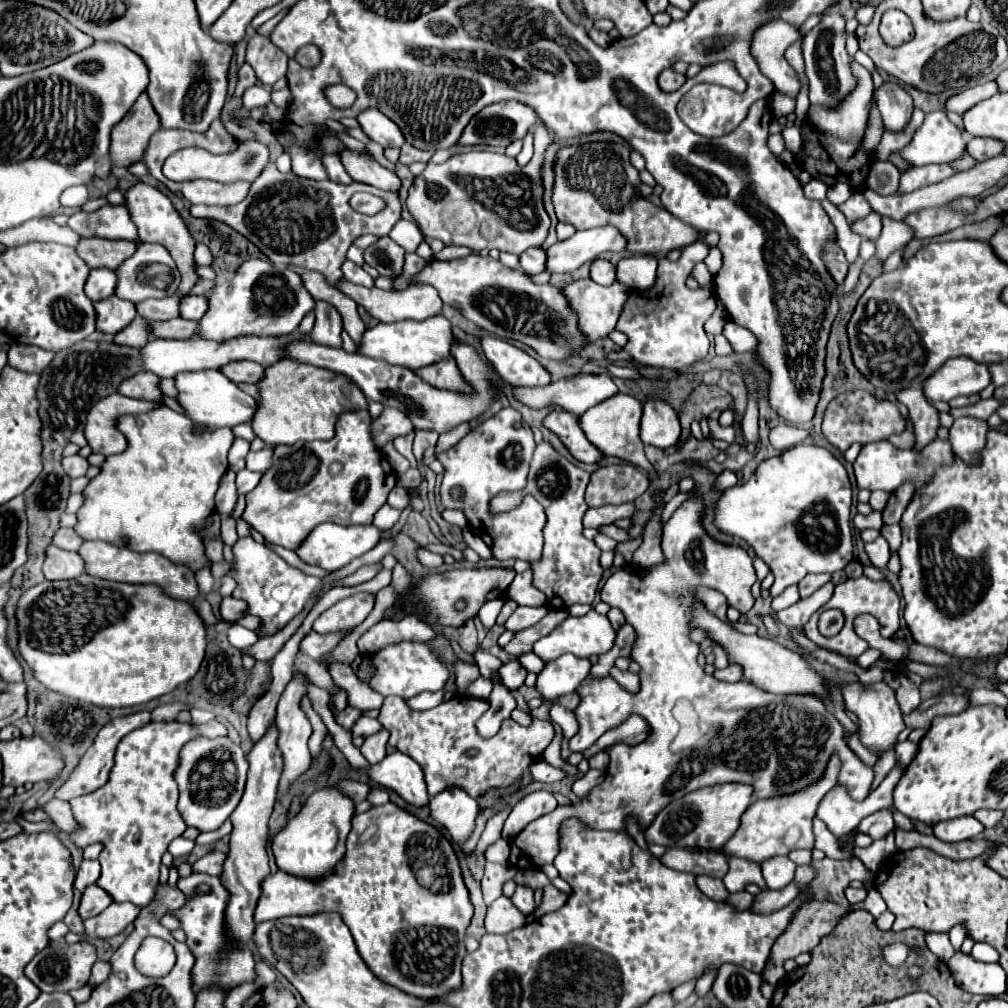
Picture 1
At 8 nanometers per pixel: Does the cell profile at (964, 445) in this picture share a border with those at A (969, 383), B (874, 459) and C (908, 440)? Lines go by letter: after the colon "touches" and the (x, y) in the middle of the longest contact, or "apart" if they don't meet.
A: apart
B: touches (951, 446)
C: apart

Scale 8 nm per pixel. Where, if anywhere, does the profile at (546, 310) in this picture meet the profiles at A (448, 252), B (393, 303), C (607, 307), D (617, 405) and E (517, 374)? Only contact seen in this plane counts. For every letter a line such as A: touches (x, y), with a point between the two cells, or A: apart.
A: touches (453, 258)
B: touches (430, 286)
C: touches (576, 323)
D: apart
E: touches (497, 336)

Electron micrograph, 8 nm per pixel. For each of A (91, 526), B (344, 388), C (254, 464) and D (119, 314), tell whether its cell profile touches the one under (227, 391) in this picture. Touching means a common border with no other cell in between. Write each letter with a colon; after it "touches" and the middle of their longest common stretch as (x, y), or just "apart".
A: touches (216, 427)
B: touches (255, 412)
C: apart
D: apart

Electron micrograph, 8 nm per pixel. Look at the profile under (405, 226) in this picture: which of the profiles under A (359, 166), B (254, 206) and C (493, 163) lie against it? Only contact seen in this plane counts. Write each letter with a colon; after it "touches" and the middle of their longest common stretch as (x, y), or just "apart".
A: apart
B: touches (394, 224)
C: touches (416, 224)

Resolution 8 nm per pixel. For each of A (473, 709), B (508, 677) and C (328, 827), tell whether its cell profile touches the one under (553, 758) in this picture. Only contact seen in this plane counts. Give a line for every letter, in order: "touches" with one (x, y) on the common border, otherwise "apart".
A: touches (552, 737)
B: apart
C: apart

